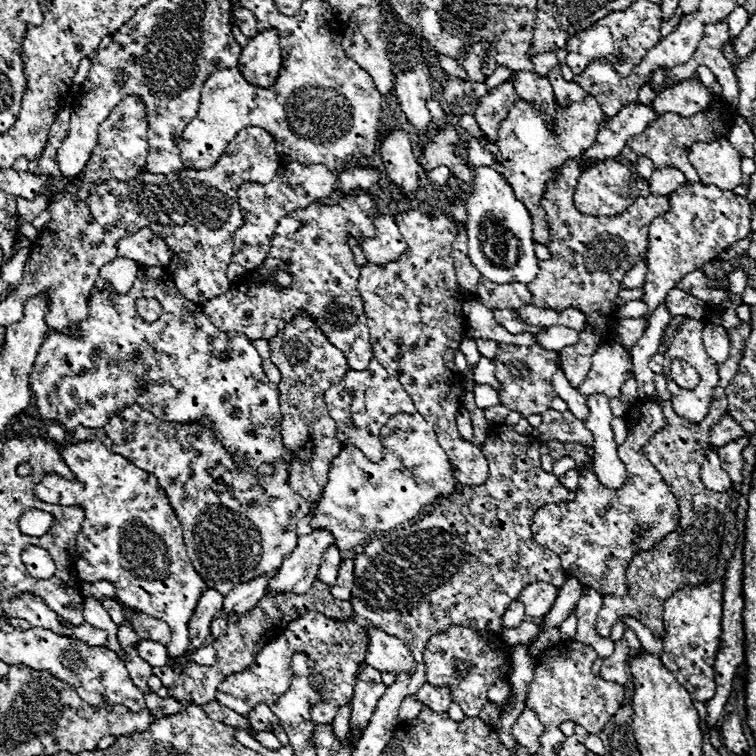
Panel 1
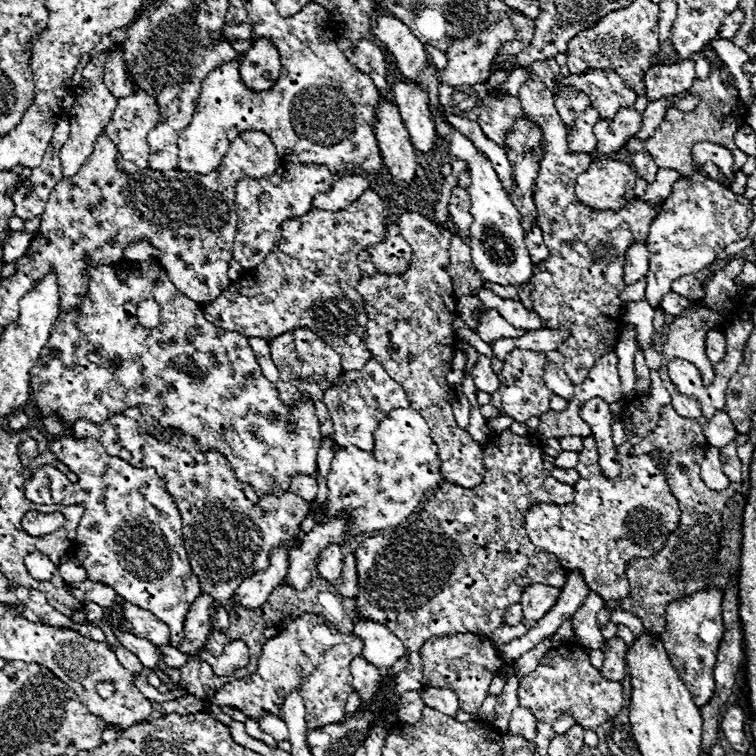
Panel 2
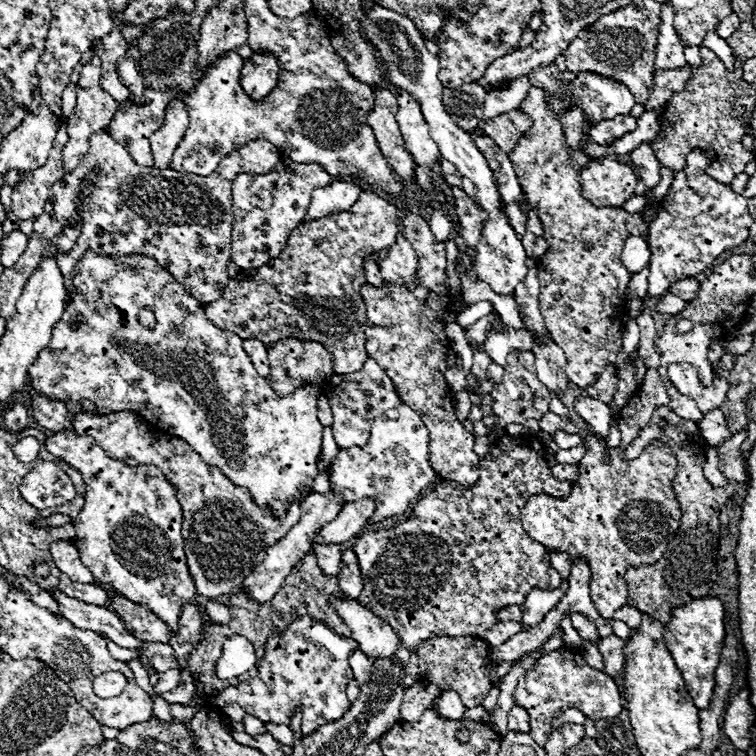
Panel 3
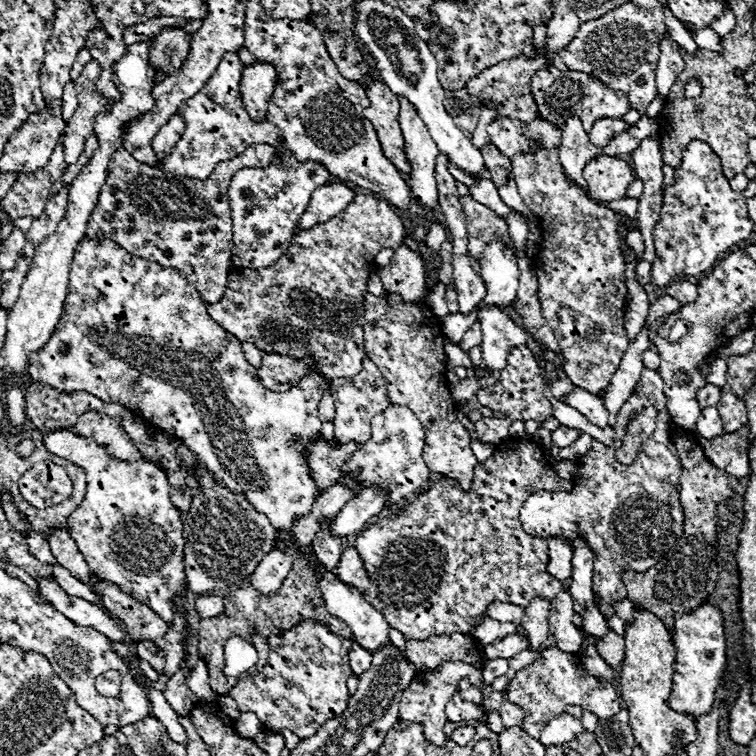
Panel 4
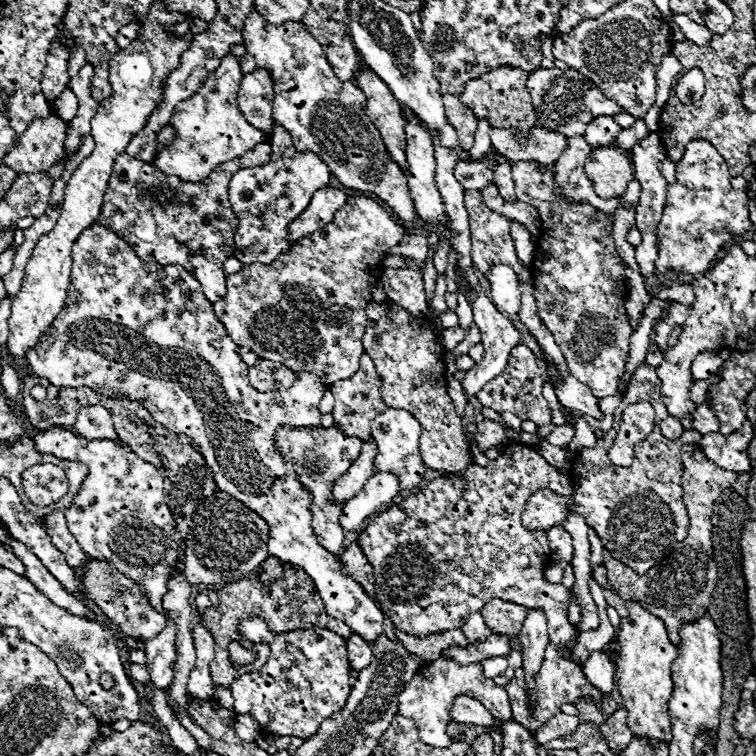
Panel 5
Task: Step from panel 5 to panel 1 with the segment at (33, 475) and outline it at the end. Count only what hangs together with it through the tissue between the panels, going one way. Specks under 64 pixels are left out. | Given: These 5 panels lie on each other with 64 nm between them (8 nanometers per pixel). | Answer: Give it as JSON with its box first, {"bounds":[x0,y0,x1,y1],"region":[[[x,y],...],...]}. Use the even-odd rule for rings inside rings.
{"bounds":[32,440,206,662],"region":[[[98,440],[68,442],[56,448],[76,474],[76,480],[44,474],[32,492],[38,500],[48,504],[86,508],[74,554],[74,566],[80,578],[86,582],[112,580],[118,602],[164,620],[172,632],[172,640],[166,646],[168,656],[172,662],[178,662],[176,658],[186,654],[190,642],[188,620],[206,584],[186,554],[182,526],[166,492],[160,488],[154,474],[140,470],[120,454],[108,452]]]}

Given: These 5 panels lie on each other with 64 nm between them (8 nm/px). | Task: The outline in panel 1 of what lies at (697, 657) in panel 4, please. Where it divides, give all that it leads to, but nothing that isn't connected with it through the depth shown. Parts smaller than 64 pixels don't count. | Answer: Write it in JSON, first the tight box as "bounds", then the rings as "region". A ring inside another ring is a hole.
{"bounds":[662,582,722,702],"region":[[[712,582],[708,586],[682,588],[664,602],[666,634],[662,636],[662,662],[692,698],[700,702],[706,702],[716,690],[714,660],[722,636],[722,592],[722,582]]]}

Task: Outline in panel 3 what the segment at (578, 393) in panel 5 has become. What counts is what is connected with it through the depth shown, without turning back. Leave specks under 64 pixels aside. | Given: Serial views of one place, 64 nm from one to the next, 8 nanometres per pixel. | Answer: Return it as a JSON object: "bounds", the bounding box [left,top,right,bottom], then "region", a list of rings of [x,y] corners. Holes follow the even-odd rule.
{"bounds":[574,396,612,438],"region":[[[578,396],[574,400],[574,408],[600,436],[604,436],[604,438],[608,436],[608,430],[612,424],[612,410],[604,402],[590,398],[590,396],[588,398]]]}

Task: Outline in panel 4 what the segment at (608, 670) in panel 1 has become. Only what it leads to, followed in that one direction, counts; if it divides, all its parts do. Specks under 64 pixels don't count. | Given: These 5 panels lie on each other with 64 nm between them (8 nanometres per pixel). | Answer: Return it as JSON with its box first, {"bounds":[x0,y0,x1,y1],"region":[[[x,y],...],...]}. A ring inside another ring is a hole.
{"bounds":[598,632,624,668],"region":[[[608,632],[608,636],[598,642],[598,652],[612,668],[618,668],[624,660],[624,638],[616,632]]]}

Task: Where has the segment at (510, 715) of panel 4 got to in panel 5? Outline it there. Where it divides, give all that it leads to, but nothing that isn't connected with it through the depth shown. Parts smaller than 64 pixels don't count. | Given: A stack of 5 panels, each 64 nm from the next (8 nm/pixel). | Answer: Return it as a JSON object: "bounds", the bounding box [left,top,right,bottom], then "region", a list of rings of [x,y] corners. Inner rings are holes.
{"bounds":[398,660,512,746],"region":[[[434,660],[434,664],[426,664],[422,666],[414,678],[406,684],[406,688],[402,690],[402,694],[398,696],[398,714],[404,718],[414,720],[414,724],[418,726],[420,738],[434,746],[448,746],[450,736],[446,734],[446,726],[452,722],[450,718],[450,706],[458,696],[470,696],[480,700],[500,722],[506,722],[512,718],[512,710],[510,710],[510,702],[508,702],[508,694],[502,686],[494,684],[492,678],[484,676],[482,664],[468,664],[468,666],[458,666],[450,660]]]}

